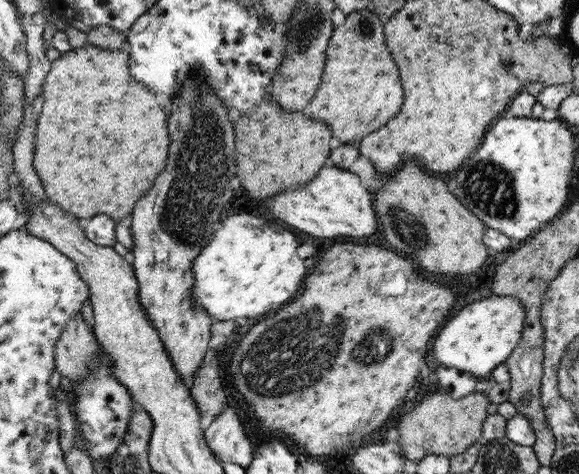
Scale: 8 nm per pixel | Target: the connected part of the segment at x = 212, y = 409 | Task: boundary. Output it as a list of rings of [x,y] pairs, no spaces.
[[[212,355],[205,358],[205,364],[199,367],[199,372],[192,379],[192,397],[198,404],[199,412],[216,417],[224,409],[226,395],[222,391],[222,381],[218,377],[218,359],[208,361]]]

